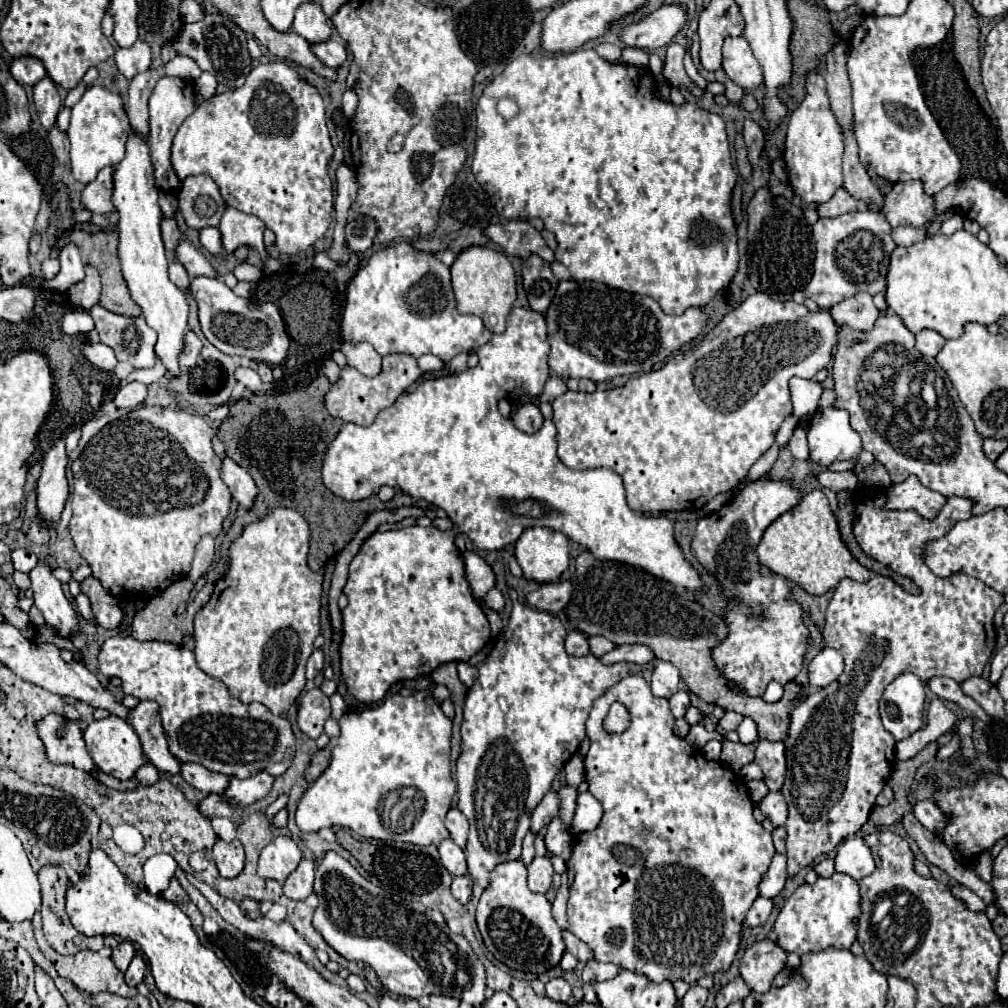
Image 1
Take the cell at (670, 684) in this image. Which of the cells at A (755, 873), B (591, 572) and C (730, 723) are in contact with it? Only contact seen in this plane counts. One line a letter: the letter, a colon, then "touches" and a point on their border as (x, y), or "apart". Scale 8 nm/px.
A: touches (656, 695)
B: touches (673, 665)
C: apart

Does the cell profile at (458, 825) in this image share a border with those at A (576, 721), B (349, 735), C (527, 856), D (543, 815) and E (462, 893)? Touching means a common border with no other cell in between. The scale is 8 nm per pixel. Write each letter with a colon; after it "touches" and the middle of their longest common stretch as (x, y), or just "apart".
A: touches (468, 825)
B: touches (444, 821)
C: apart
D: apart
E: apart

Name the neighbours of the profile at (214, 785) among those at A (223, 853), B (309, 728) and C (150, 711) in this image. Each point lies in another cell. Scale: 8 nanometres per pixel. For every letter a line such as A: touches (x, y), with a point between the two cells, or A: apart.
A: apart
B: apart
C: touches (179, 769)

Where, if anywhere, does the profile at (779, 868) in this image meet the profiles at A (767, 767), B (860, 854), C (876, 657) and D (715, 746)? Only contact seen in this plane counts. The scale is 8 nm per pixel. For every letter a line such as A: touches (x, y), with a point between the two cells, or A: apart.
A: apart
B: apart
C: touches (786, 865)
D: apart

